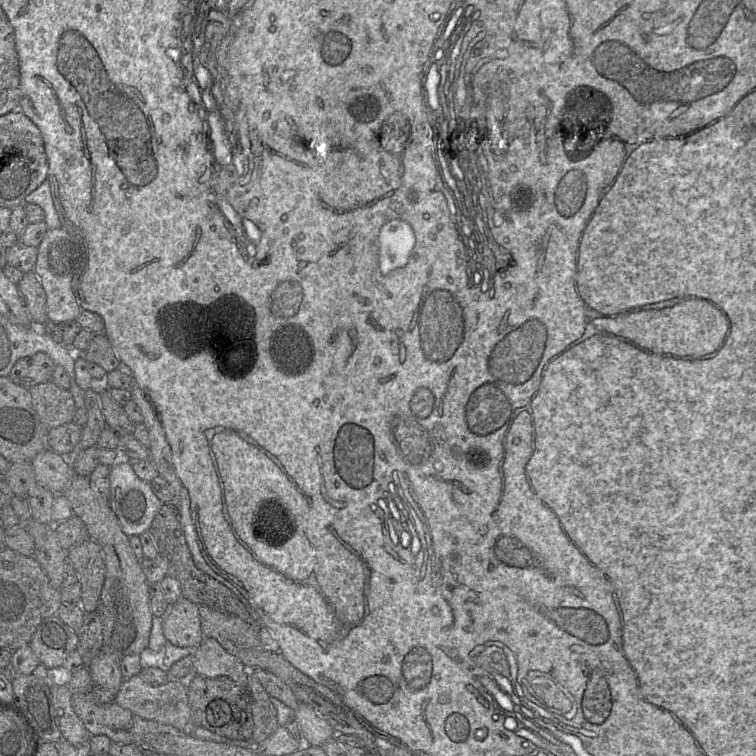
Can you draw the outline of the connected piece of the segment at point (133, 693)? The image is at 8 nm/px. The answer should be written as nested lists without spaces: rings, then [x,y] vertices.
[[[135,675],[123,681],[117,691],[115,702],[143,719],[167,724],[181,731],[184,731],[190,721],[187,687],[180,680],[168,680],[165,684],[151,686],[141,675]]]

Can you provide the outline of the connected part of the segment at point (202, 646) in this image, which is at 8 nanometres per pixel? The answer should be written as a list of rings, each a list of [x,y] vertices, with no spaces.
[[[204,638],[203,641],[193,650],[194,655],[194,671],[197,675],[207,677],[207,678],[216,678],[220,676],[228,677],[242,687],[247,687],[248,684],[248,674],[247,669],[251,667],[246,667],[238,658],[229,654],[220,643],[214,638]]]

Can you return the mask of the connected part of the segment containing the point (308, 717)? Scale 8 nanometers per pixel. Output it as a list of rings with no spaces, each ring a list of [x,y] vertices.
[[[299,703],[294,714],[300,726],[301,738],[310,746],[321,747],[328,739],[335,736],[330,724],[320,718],[309,705]]]

